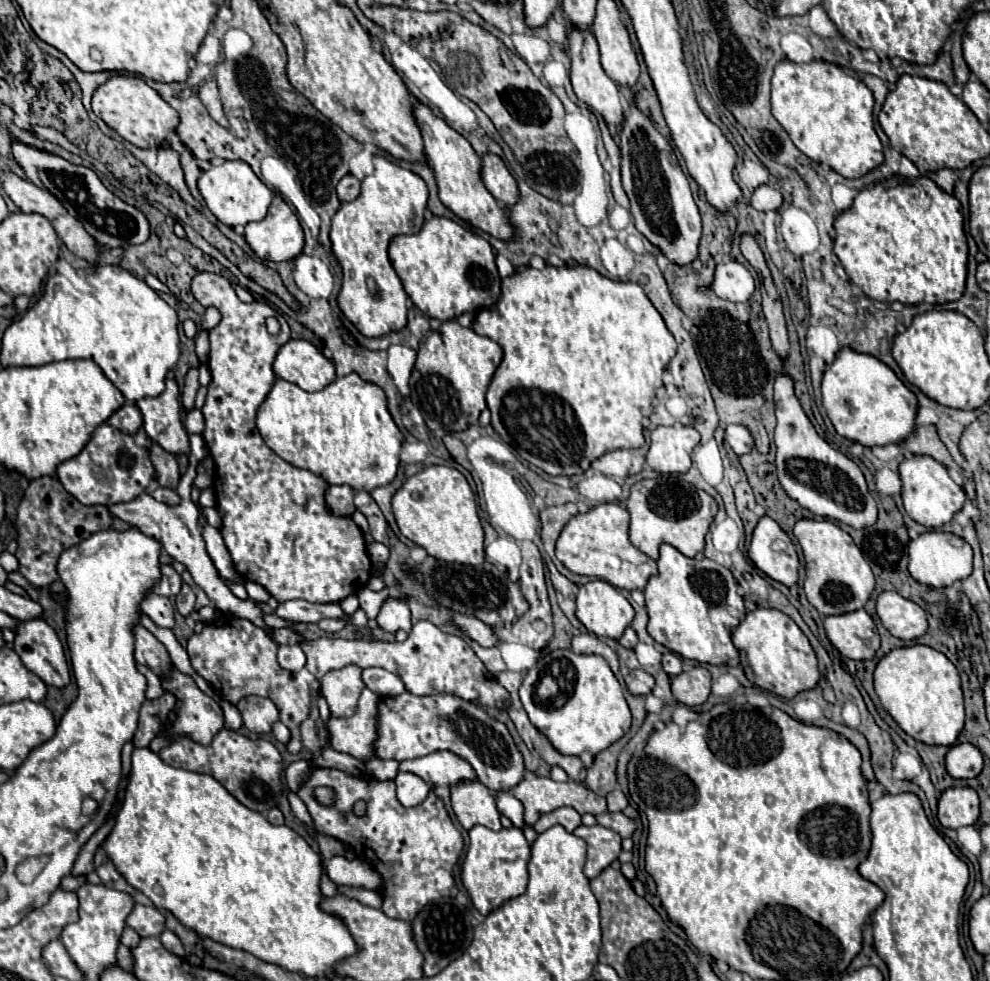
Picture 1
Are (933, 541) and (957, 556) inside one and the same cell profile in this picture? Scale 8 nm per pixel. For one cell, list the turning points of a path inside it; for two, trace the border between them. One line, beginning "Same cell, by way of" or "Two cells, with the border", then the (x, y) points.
Same cell, by way of (943, 555)

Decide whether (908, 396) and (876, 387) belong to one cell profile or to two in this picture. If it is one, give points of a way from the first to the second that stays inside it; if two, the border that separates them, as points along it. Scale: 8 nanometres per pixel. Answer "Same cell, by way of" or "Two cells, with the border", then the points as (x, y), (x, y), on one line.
Same cell, by way of (900, 390), (893, 399)

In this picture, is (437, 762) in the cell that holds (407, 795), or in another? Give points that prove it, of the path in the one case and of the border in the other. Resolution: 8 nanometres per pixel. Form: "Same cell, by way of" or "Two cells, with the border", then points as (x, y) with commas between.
Two cells, with the border (399, 772), (410, 772), (419, 775), (432, 789)

